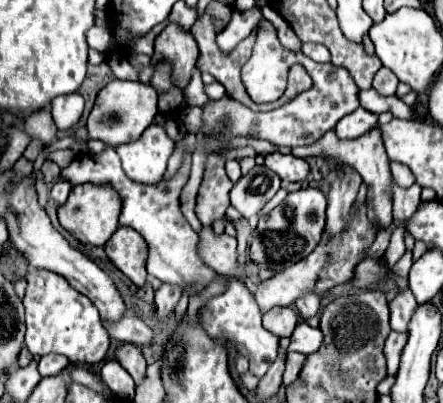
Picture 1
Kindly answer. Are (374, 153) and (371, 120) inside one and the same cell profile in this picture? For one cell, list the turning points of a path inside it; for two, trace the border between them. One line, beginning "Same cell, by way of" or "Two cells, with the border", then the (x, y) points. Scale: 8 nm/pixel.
Two cells, with the border (333, 131), (336, 133), (336, 136), (338, 136), (338, 138), (341, 141), (355, 140), (360, 139), (360, 136), (365, 136), (374, 128), (379, 127)

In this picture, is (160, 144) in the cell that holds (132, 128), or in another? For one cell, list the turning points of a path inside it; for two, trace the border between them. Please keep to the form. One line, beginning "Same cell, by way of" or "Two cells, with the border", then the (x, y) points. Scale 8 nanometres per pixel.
Two cells, with the border (114, 148), (120, 144), (127, 144), (137, 140), (142, 136), (144, 130), (152, 122), (155, 122)

